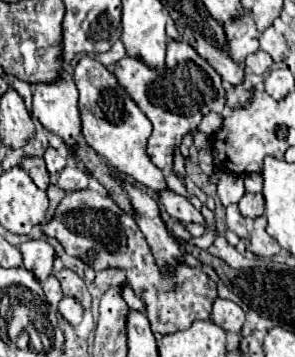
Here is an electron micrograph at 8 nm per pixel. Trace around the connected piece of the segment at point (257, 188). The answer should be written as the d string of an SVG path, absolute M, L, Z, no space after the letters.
M261 174L245 176L245 190L247 192L261 192L263 190L263 176Z

